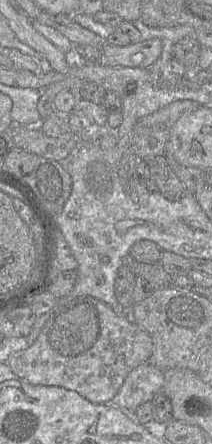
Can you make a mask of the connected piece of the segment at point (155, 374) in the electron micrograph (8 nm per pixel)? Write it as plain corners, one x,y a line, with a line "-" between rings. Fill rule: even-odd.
144,362
128,374
110,403
134,411
141,404
151,401
163,384
164,373
149,362

